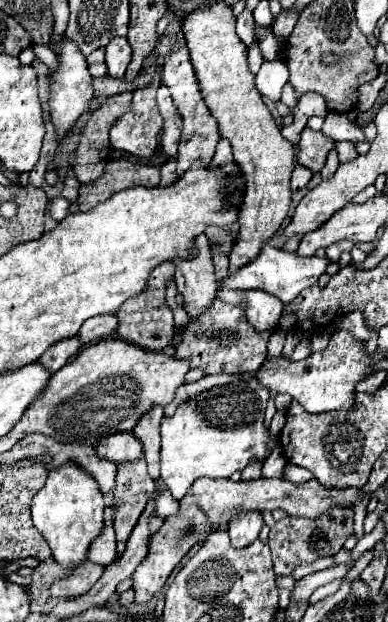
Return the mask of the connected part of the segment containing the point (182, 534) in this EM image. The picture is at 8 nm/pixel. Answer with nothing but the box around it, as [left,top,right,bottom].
[133,477,361,605]

